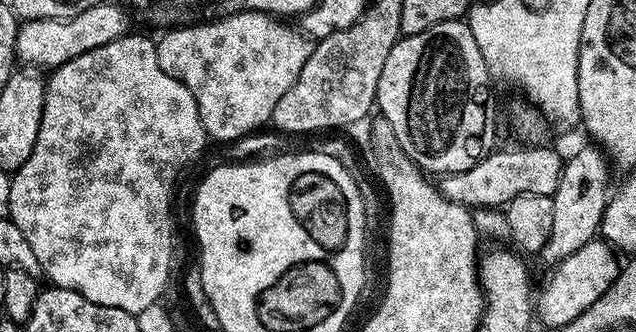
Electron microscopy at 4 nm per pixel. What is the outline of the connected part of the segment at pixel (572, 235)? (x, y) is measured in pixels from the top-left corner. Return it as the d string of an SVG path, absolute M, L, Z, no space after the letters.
M590 146L581 148L572 159L568 158L564 162L561 181L557 181L557 189L551 196L553 230L549 233L549 241L545 241L545 249L541 253L541 259L548 265L565 261L565 257L577 253L581 245L599 235L599 226L609 198L607 182L610 181L612 172L609 170L609 160L602 150L598 146Z

